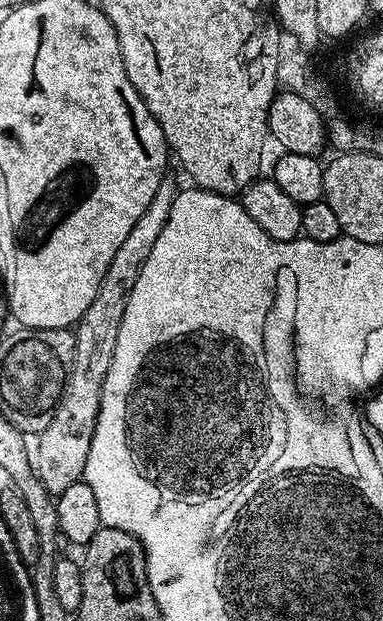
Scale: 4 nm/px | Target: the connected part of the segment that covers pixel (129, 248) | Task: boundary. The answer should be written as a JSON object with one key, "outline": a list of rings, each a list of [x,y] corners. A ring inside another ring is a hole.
{"outline":[[[151,205],[140,221],[132,225],[128,237],[124,237],[124,245],[116,249],[108,264],[108,273],[104,273],[104,281],[100,281],[100,289],[96,289],[92,305],[84,309],[73,328],[74,360],[58,406],[50,415],[48,425],[37,432],[38,448],[32,451],[36,477],[51,496],[64,493],[68,485],[76,485],[85,476],[88,449],[92,445],[100,411],[104,377],[108,377],[108,369],[112,369],[112,353],[116,353],[116,337],[120,337],[120,321],[124,321],[124,309],[128,305],[132,285],[136,285],[136,277],[140,277],[140,269],[144,261],[148,261],[148,253],[152,251],[152,245],[156,245],[156,237],[160,237],[160,229],[164,229],[170,216],[165,206],[157,207]]]}

